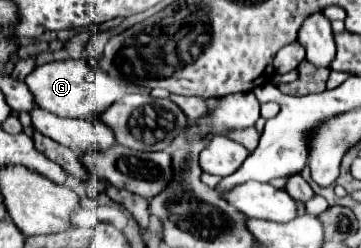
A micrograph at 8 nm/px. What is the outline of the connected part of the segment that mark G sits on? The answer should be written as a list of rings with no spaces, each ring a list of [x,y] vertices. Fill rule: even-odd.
[[[65,59],[37,65],[27,77],[25,85],[29,87],[33,101],[39,109],[55,113],[57,117],[81,117],[95,119],[103,109],[113,105],[125,95],[125,89],[119,79],[109,77],[103,69],[91,69],[85,59]]]

